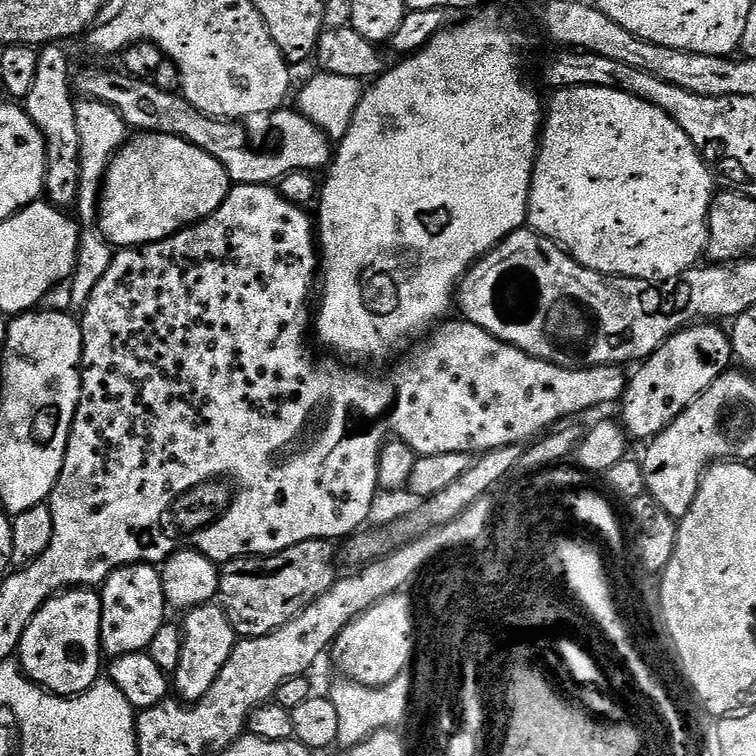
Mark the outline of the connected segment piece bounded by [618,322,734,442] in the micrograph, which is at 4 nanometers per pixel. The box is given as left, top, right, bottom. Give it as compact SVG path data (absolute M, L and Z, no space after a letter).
M697 322L675 332L653 356L639 365L636 373L627 377L624 394L619 401L619 419L624 431L633 441L651 441L657 436L698 394L702 394L723 372L733 367L732 341L729 333L720 329L716 322Z

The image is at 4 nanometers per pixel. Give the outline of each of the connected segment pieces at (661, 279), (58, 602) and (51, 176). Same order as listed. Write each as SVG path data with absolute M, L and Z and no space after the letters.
M578 86L577 88L561 88L551 93L552 101L547 101L546 115L540 133L540 147L536 150L536 165L532 171L532 188L528 192L528 224L532 231L542 234L546 238L550 238L556 244L559 244L569 256L573 256L578 263L586 266L590 270L598 270L600 273L606 273L610 276L628 276L638 278L639 280L650 280L653 283L664 283L672 277L676 277L680 273L684 273L686 269L695 267L699 263L699 256L702 256L707 249L708 244L708 214L709 207L712 204L712 198L716 193L716 183L712 170L708 167L703 159L703 155L698 151L684 130L679 128L674 121L668 117L665 112L658 110L658 106L654 106L650 102L646 102L642 98L634 98L634 94L626 94L622 90L614 90L613 88L595 88L594 86Z
M76 586L51 596L34 614L20 639L18 663L24 669L24 675L33 680L45 692L54 692L58 696L78 696L88 691L101 679L100 627L102 626L102 602L100 593L84 586Z
M59 43L43 45L38 51L38 75L30 94L25 96L22 107L28 117L38 126L46 142L46 176L44 192L47 203L57 206L76 204L80 193L80 139L76 117L77 97L74 95L74 80L68 76L68 56Z

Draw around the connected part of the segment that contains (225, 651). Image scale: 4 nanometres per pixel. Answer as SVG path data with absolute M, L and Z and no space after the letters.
M219 603L203 604L197 608L187 609L185 620L182 620L182 654L174 673L174 692L179 699L196 704L214 686L222 666L230 658L237 642L237 634L230 618L224 613Z

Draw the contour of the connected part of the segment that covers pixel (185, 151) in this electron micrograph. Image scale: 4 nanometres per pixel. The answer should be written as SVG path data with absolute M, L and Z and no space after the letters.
M137 131L108 163L98 205L101 237L117 249L153 244L214 214L229 187L226 170L206 150L170 134Z

